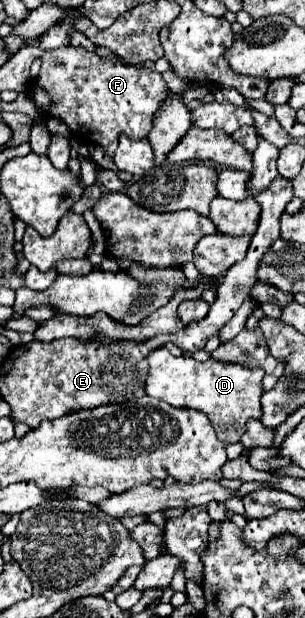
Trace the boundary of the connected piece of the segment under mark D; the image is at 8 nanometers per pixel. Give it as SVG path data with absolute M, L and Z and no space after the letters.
M158 347L146 357L150 369L146 377L146 395L166 401L172 407L186 407L204 411L224 443L236 443L246 433L248 419L260 419L262 415L262 377L260 369L246 369L242 365L220 363L208 359L204 363L192 357L174 357L166 347Z

